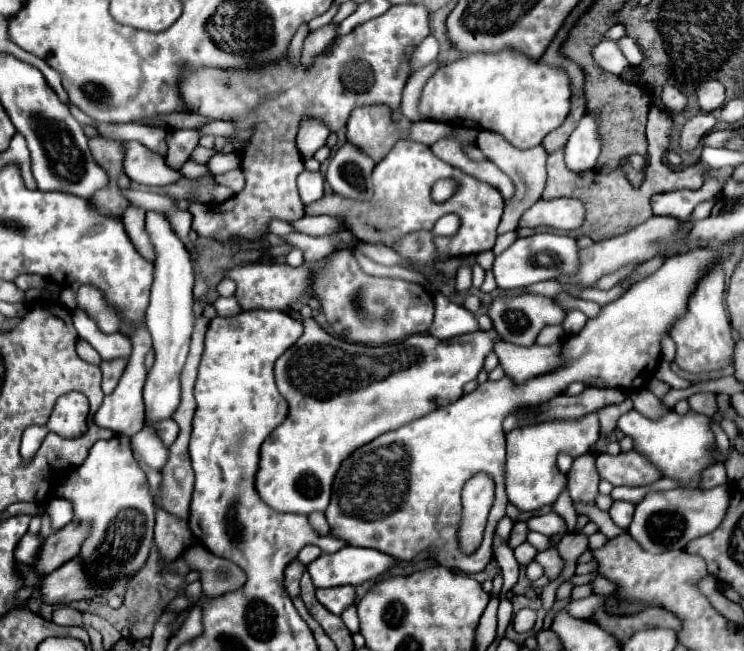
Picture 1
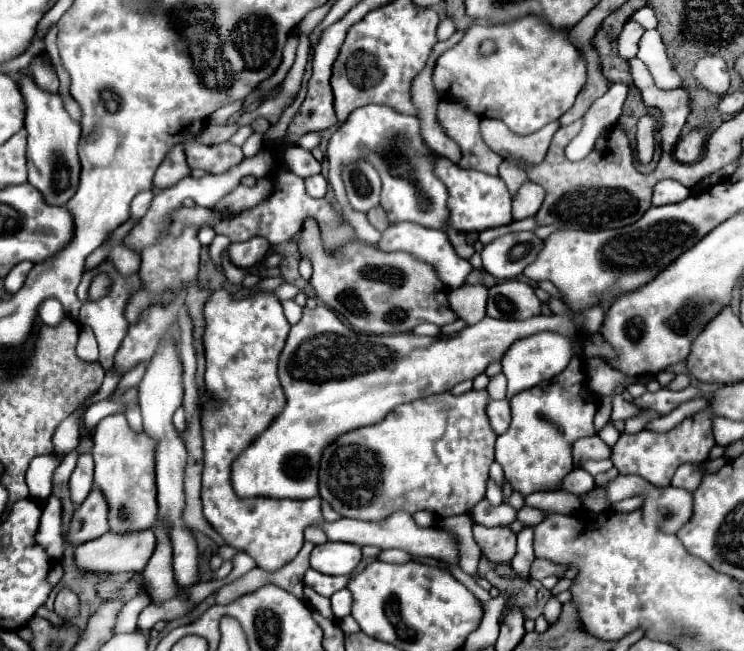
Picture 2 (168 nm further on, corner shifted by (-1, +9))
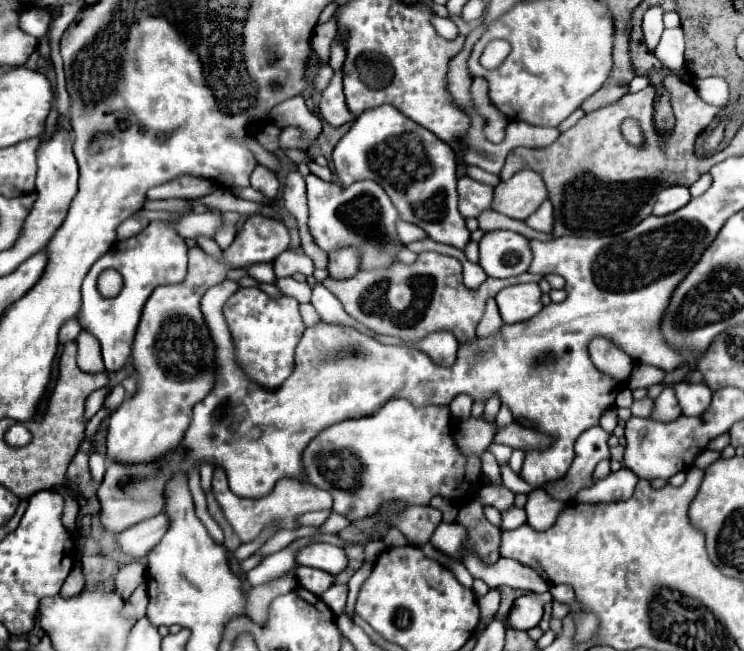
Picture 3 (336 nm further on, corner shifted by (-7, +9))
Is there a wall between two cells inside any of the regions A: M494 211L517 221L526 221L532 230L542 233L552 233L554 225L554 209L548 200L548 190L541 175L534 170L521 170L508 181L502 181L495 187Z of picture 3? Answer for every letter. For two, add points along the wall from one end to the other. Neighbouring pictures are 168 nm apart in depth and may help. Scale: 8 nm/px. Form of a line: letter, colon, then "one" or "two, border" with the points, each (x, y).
A: two, border (547, 199), (536, 209), (526, 220)

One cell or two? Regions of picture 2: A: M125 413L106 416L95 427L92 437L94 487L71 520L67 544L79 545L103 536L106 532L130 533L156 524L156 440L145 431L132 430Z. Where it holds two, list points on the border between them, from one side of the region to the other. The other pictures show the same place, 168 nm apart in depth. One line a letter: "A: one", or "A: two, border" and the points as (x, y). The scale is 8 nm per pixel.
A: two, border (94, 487), (97, 486), (102, 491), (108, 504), (107, 521), (110, 530)

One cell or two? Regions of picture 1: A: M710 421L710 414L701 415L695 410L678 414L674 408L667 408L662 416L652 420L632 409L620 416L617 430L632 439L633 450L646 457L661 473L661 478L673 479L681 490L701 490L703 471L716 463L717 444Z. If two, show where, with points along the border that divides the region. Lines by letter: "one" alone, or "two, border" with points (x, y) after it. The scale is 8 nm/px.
A: one

